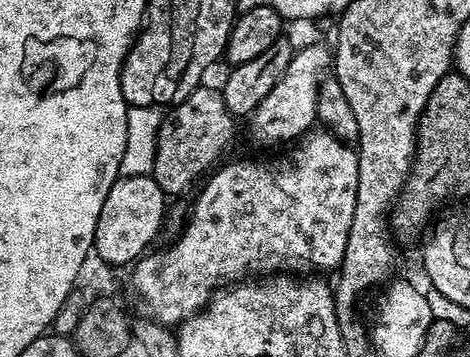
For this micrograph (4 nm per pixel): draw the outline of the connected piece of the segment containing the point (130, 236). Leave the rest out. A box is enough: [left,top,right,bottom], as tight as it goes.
[93,175,165,266]

